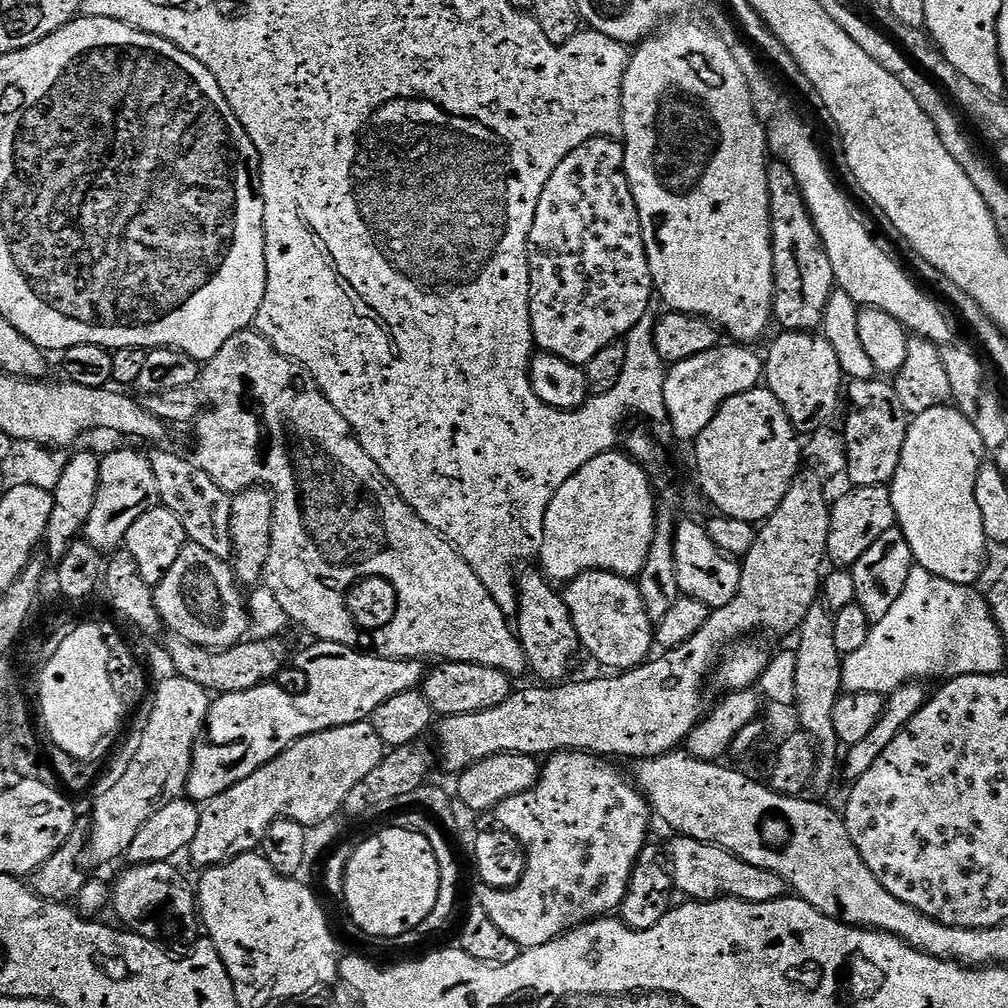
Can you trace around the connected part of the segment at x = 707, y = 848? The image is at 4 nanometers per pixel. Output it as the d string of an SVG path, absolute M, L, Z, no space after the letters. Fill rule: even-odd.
M679 834L671 838L673 840L666 844L666 851L668 861L672 863L672 883L688 895L685 897L689 901L707 902L731 898L745 900L748 904L769 904L785 895L786 885L782 878L778 878L778 874L770 874L770 870L758 870L758 866L750 866L713 844L698 842Z

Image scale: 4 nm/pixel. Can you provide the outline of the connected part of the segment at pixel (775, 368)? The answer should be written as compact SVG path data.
M781 331L780 337L766 352L763 379L766 387L776 395L778 402L786 410L790 422L797 433L811 434L825 427L828 420L842 404L842 373L838 358L834 355L834 346L816 332Z

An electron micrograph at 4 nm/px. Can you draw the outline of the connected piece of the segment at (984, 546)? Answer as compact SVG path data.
M945 406L911 417L906 446L902 446L902 458L890 485L892 505L896 523L909 543L915 563L938 578L946 578L946 582L975 585L988 560L990 542L982 530L978 502L974 502L974 482L978 482L978 470L985 463L986 449L982 437L974 426L970 426L970 418L962 415L959 408Z

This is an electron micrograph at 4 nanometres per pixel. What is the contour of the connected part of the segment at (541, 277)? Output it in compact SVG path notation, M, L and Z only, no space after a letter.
M599 136L593 140L587 140L578 150L574 150L550 174L542 194L538 198L538 206L534 214L532 229L528 235L528 265L530 266L530 326L532 327L532 339L535 347L542 352L549 352L558 358L566 358L566 362L586 366L598 350L606 350L606 346L617 343L627 336L642 318L649 315L654 300L654 285L650 274L650 262L644 245L644 235L640 225L638 206L634 202L634 194L628 185L628 175L624 172L624 145L619 139Z

